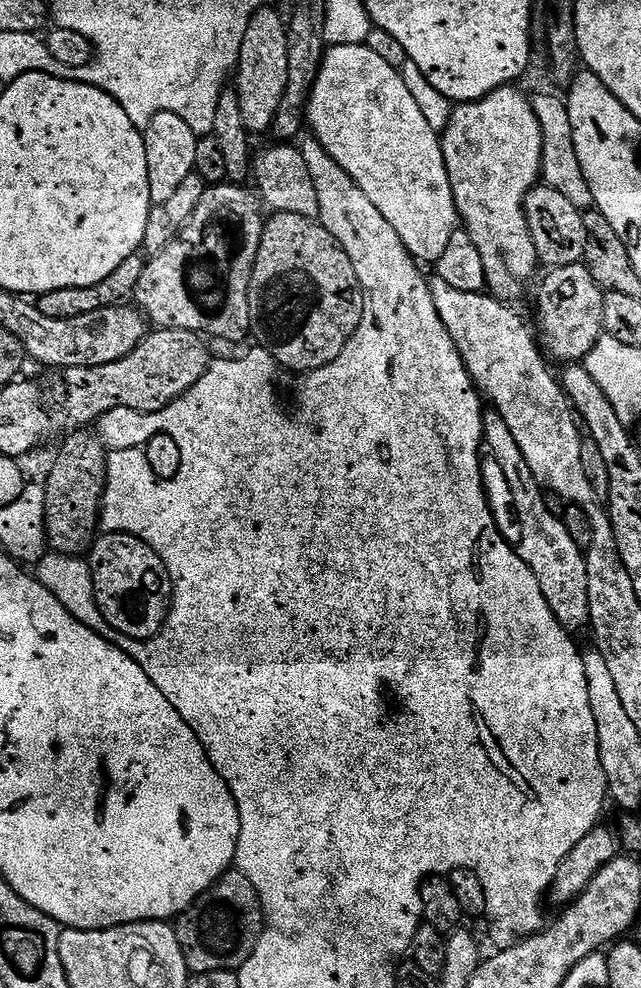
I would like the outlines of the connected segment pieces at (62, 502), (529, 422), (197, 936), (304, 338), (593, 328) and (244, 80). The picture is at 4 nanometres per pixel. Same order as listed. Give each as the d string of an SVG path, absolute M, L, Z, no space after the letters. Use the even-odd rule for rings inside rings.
M88 430L73 431L68 438L48 472L48 481L42 484L46 504L44 532L48 535L47 547L53 553L79 557L94 539L92 526L97 523L104 491L106 449Z
M439 278L433 279L430 284L432 301L438 312L438 318L442 326L448 332L459 361L463 365L464 371L468 373L468 378L474 385L475 391L479 393L485 401L489 400L491 407L501 418L504 419L510 434L513 435L514 442L524 459L526 466L532 471L533 481L545 484L549 493L555 494L561 500L569 500L572 504L584 508L588 515L590 526L590 536L598 536L600 540L613 543L614 525L608 516L605 505L596 497L596 492L592 489L593 479L585 471L582 460L582 428L574 415L574 409L564 394L563 387L554 377L548 373L548 368L544 365L541 349L537 341L528 333L528 328L524 325L524 320L512 308L507 308L503 299L491 294L481 292L467 292L466 290L456 290L453 286Z
M238 870L225 871L175 921L176 936L188 958L188 971L238 970L248 961L262 924L260 899L250 878Z
M277 212L269 215L254 251L256 260L252 263L252 273L248 275L250 336L256 339L257 345L273 344L276 347L274 360L279 367L281 364L284 368L293 368L299 374L320 367L348 345L356 325L360 323L362 308L358 303L358 285L350 258L323 224L297 213Z
M583 263L563 264L547 274L549 276L541 282L540 293L536 296L539 347L544 350L549 348L556 360L583 361L602 335L600 314L604 292Z
M271 6L259 8L246 26L240 59L234 69L234 91L240 100L241 118L249 133L265 132L272 127L288 81L288 25Z

